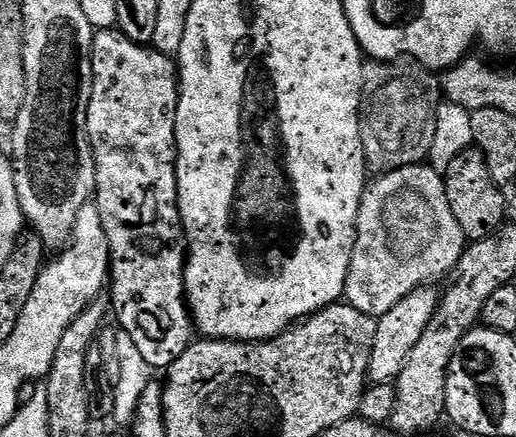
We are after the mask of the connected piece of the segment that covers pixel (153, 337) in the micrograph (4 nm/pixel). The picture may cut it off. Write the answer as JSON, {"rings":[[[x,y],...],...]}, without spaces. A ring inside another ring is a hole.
{"rings":[[[119,29],[96,31],[92,36],[92,92],[88,106],[88,136],[96,162],[96,189],[94,202],[102,217],[102,229],[106,229],[108,242],[108,261],[110,264],[110,291],[112,287],[112,307],[116,310],[119,330],[125,331],[134,341],[142,358],[153,369],[167,369],[182,353],[186,353],[189,343],[194,339],[194,324],[188,310],[184,294],[184,269],[186,266],[186,240],[184,226],[180,220],[180,210],[176,204],[176,110],[180,100],[180,81],[178,67],[169,56],[143,43],[130,41]]]}

